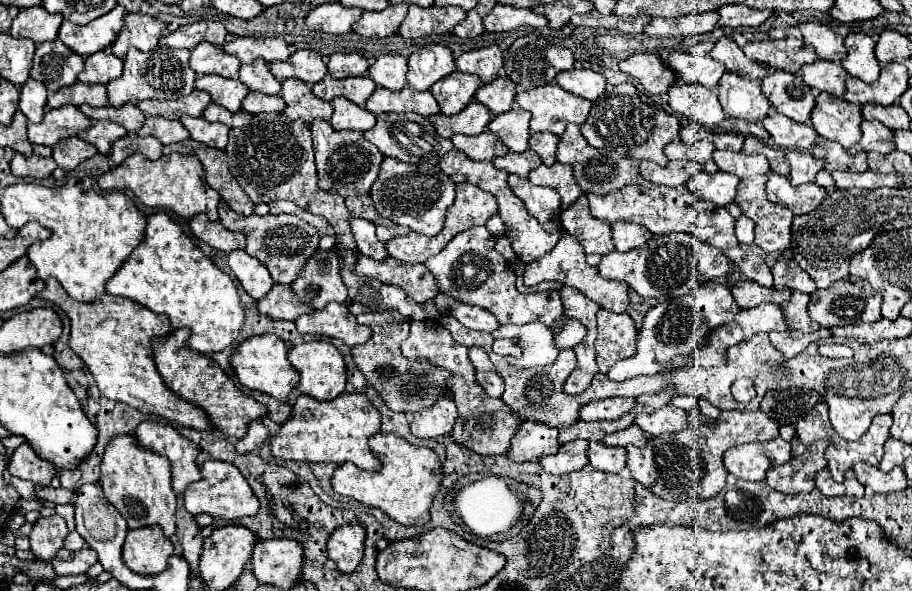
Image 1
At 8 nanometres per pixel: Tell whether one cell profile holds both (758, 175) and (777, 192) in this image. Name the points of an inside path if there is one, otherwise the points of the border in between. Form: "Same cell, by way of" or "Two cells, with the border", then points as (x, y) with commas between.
Two cells, with the border (771, 170), (768, 173), (768, 182), (766, 187), (768, 201), (771, 201), (776, 205), (781, 205), (782, 207), (791, 209), (791, 212), (795, 216)

